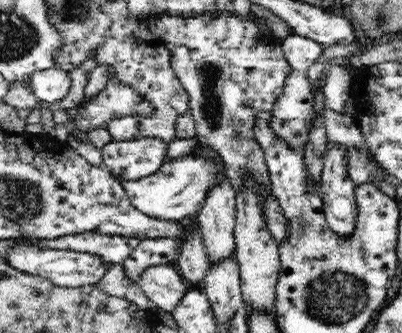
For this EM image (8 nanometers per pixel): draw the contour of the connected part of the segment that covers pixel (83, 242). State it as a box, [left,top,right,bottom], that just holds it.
[41,231,140,264]

